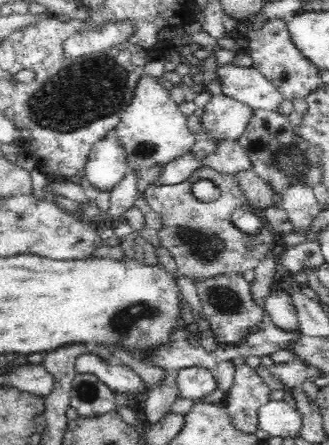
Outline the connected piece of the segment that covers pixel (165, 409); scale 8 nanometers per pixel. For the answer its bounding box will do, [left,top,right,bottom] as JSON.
[144,370,180,426]

